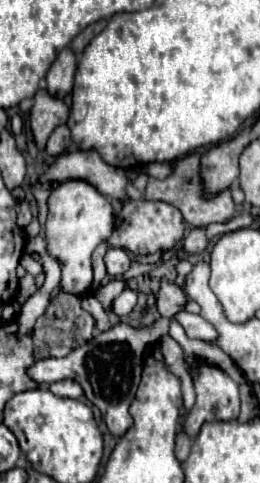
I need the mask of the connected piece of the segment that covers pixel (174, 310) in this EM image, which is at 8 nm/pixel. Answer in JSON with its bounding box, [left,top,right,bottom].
[156,279,190,319]

